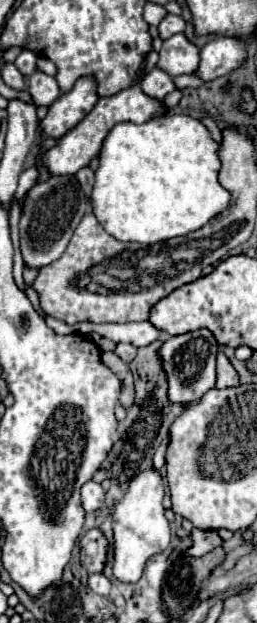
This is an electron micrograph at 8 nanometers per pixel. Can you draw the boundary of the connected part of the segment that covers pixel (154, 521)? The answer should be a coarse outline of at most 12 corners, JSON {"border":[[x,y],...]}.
{"border":[[139,471],[113,511],[113,575],[135,583],[171,539],[165,477]]}

